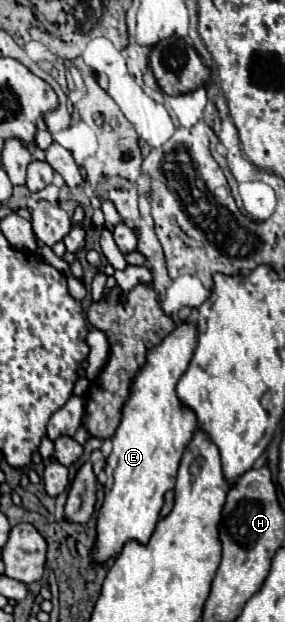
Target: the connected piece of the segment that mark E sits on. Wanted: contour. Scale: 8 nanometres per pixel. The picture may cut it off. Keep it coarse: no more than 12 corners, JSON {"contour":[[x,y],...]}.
{"contour":[[180,322],[134,378],[104,468],[96,562],[146,544],[196,414]]}

